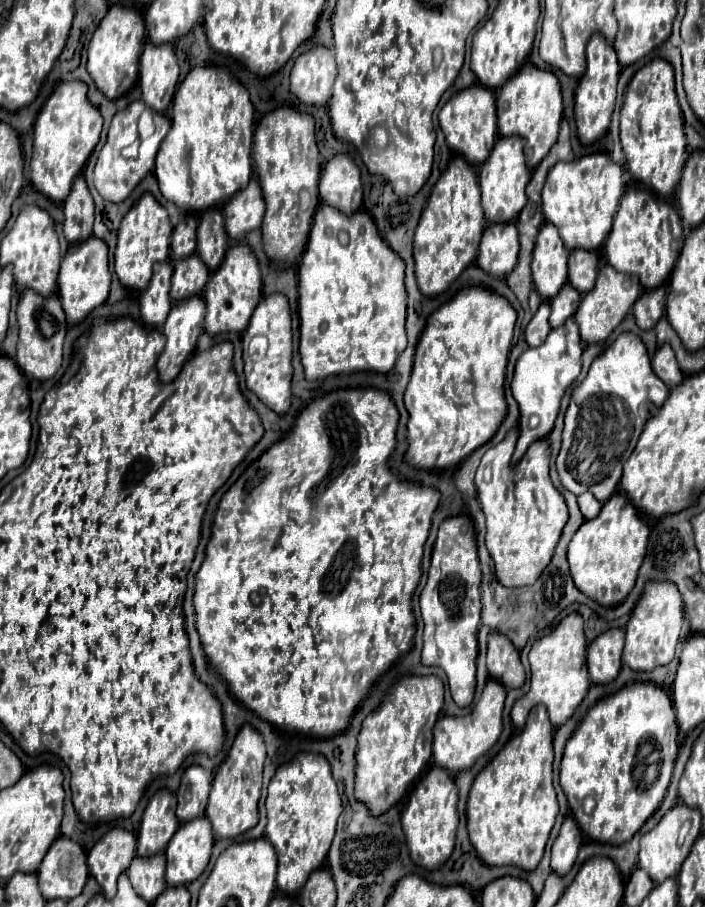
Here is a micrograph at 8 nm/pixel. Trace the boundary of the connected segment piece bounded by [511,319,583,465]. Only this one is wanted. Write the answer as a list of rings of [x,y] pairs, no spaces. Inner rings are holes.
[[[569,319],[565,321],[565,325],[553,329],[543,345],[527,349],[517,359],[511,391],[519,403],[521,417],[519,417],[519,439],[517,439],[511,465],[517,465],[517,461],[525,455],[525,451],[529,449],[533,441],[545,439],[551,433],[557,413],[559,413],[561,397],[565,395],[565,389],[581,373],[581,353],[583,353],[583,341],[577,333],[577,323]]]

